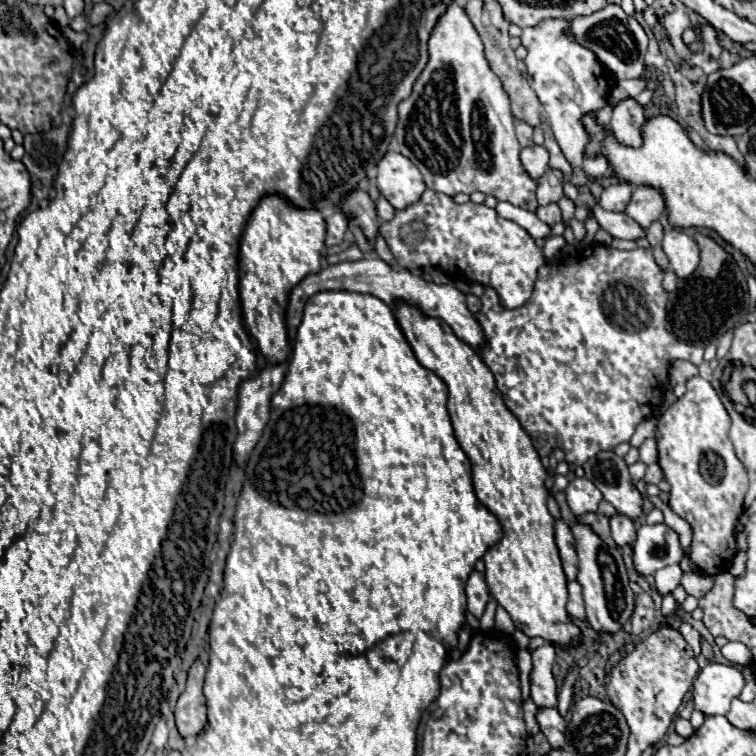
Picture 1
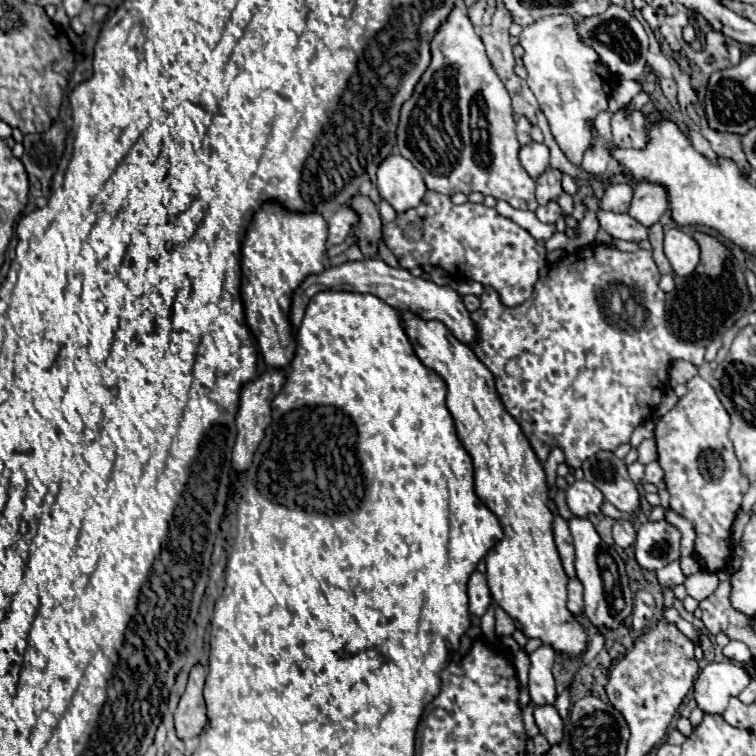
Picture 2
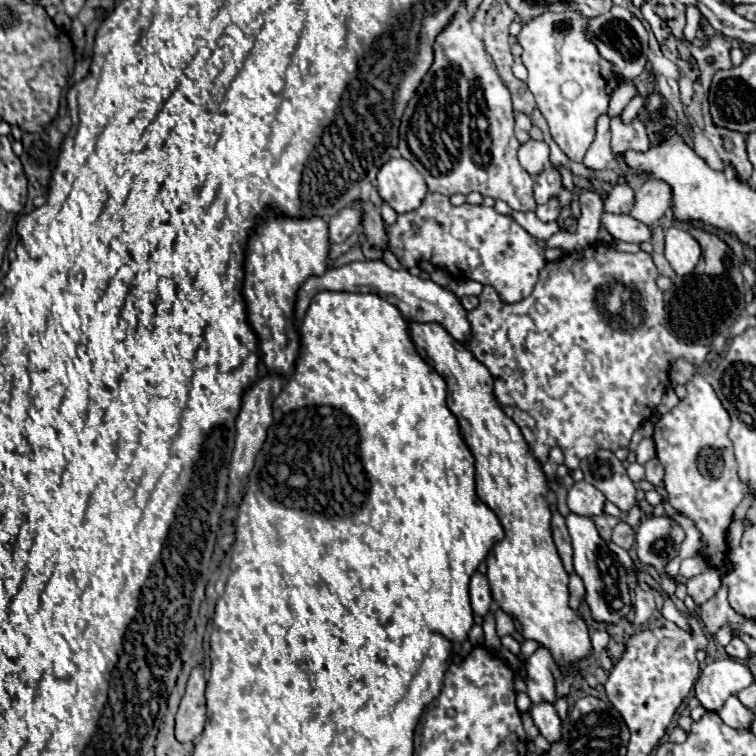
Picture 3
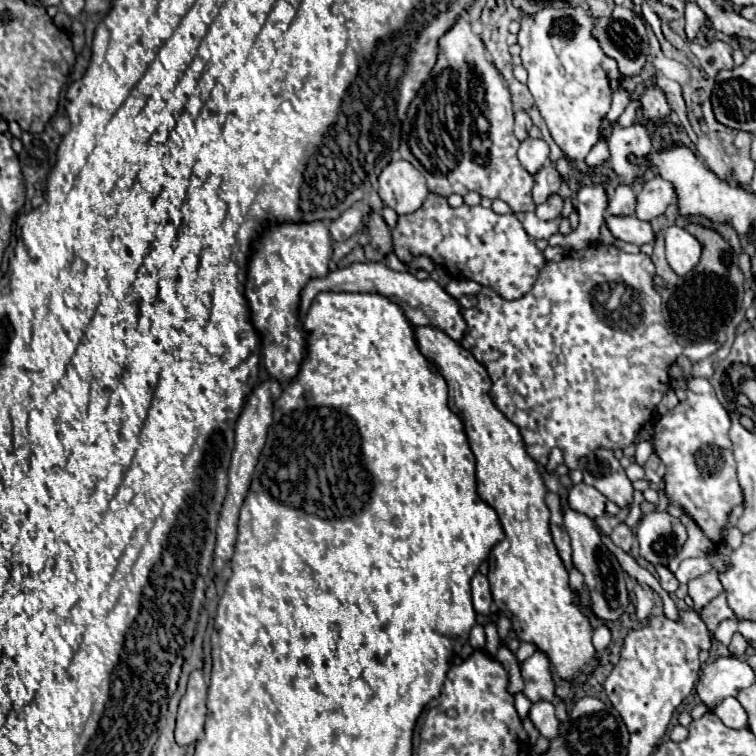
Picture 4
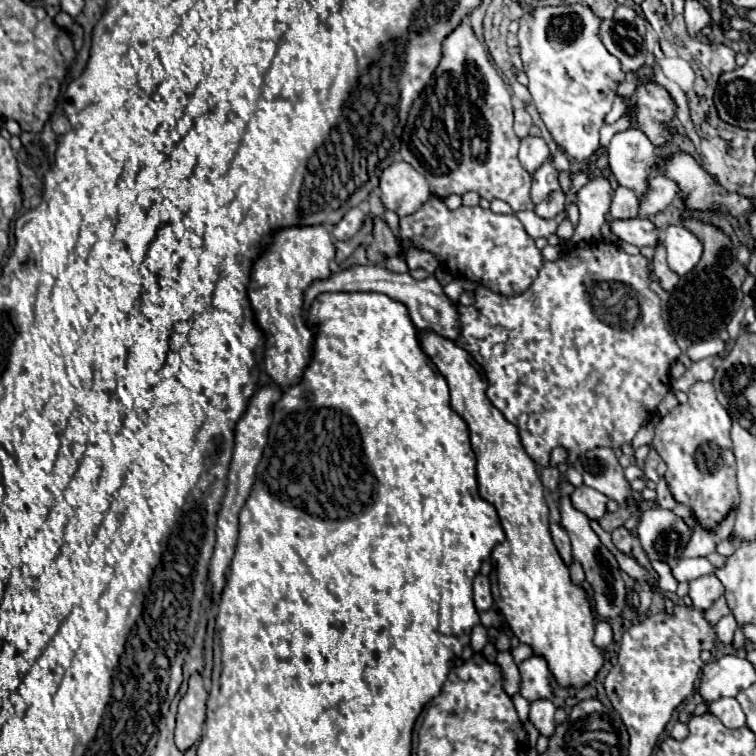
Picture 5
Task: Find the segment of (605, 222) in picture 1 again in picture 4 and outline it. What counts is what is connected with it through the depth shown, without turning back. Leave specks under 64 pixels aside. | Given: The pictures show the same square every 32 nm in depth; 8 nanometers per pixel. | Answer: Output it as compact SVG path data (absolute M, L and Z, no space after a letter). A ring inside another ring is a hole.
M608 216L606 224L610 228L610 232L624 242L642 246L642 244L654 244L656 240L656 230L652 224L638 220L634 216Z

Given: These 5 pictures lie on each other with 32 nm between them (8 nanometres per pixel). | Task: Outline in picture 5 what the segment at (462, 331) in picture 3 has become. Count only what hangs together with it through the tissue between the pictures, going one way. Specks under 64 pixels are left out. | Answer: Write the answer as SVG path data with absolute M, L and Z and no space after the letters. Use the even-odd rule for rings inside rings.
M378 264L352 266L352 268L348 268L348 270L342 270L342 272L338 272L338 274L332 274L328 280L318 280L318 282L314 282L314 284L306 290L306 294L304 294L304 310L308 310L310 304L312 304L312 300L314 300L318 294L322 294L322 292L382 292L382 294L386 294L386 296L390 296L390 298L394 298L394 300L406 304L408 314L410 314L410 318L412 318L412 322L414 322L414 326L416 326L418 330L422 330L422 332L436 332L436 334L440 334L440 336L444 336L444 338L448 338L448 340L456 340L458 334L460 334L458 312L456 312L456 308L450 304L450 300L444 296L442 286L440 286L440 282L438 282L434 276L428 276L426 280L420 280L420 282L418 282L418 280L414 280L410 274L394 274L394 272L390 272L390 270L386 270L384 266L378 266ZM420 304L426 304L426 306L430 306L430 308L434 308L434 310L438 312L440 320L438 320L436 324L426 322L426 320L420 316L420 312L418 312L418 306L420 306Z

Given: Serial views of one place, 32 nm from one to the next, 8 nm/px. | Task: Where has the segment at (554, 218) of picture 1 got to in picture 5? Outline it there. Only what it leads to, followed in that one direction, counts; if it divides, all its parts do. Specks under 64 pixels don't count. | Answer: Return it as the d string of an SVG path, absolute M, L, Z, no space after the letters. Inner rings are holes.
M556 190L552 192L552 198L546 198L540 204L536 204L534 212L540 218L554 218L558 212L564 210L564 202L566 202L566 194L562 190Z

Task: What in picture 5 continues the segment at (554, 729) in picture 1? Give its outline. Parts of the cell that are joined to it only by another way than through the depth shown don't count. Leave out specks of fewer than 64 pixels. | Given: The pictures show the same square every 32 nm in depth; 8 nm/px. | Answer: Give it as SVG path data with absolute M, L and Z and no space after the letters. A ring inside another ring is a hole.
M534 700L530 704L530 722L540 730L540 734L550 736L554 732L554 712L556 706L550 700Z

